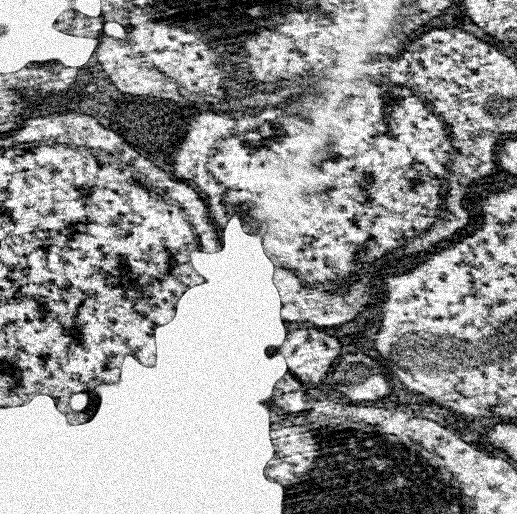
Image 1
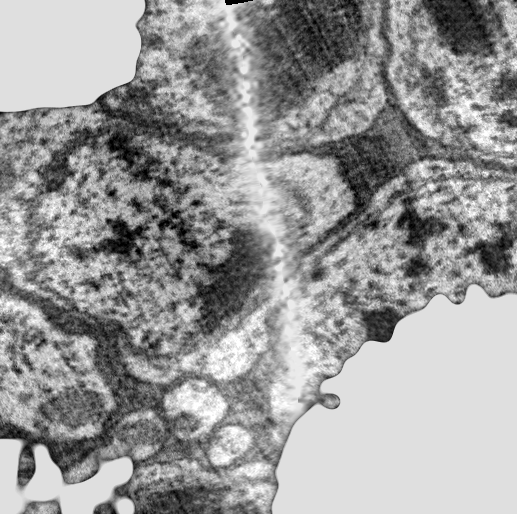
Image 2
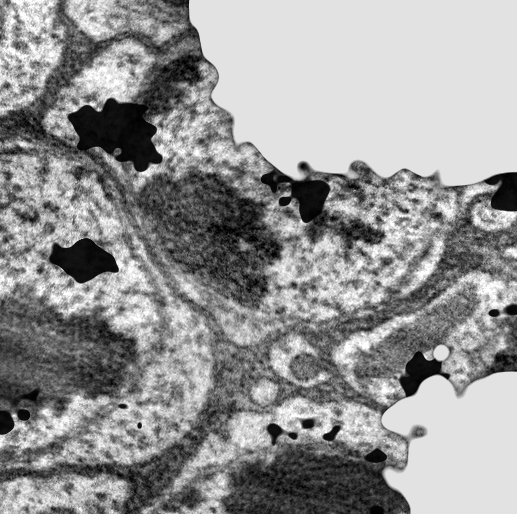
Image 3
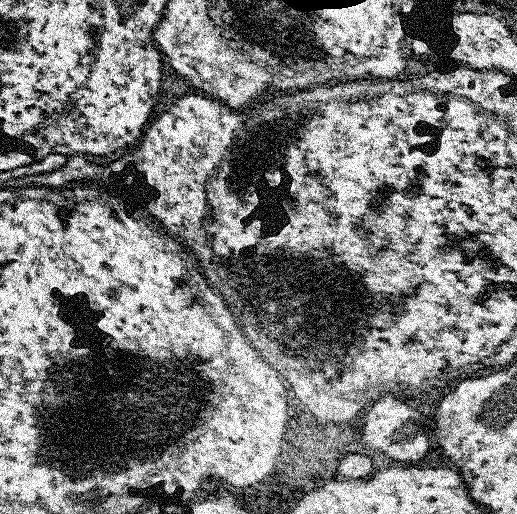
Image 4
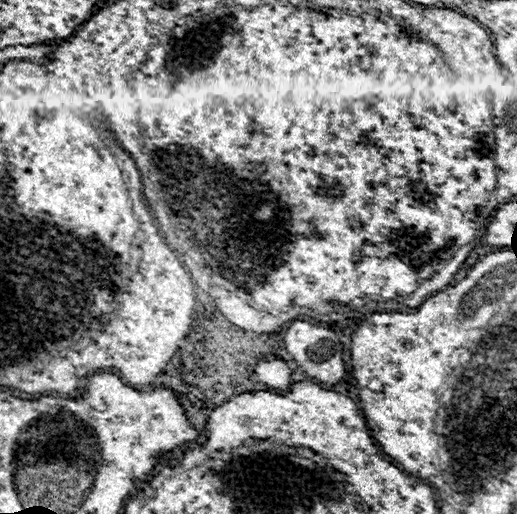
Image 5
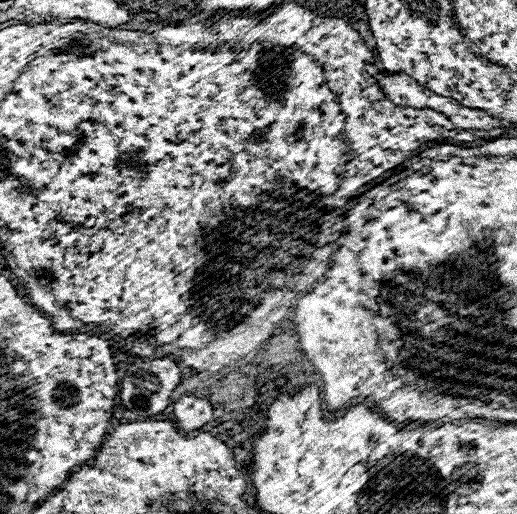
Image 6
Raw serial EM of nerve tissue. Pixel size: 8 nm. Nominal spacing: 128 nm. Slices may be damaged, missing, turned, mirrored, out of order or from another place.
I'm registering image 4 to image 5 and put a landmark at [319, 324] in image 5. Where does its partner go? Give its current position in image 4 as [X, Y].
[407, 403]

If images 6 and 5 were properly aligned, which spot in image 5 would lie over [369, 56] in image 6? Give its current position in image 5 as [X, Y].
[100, 20]

